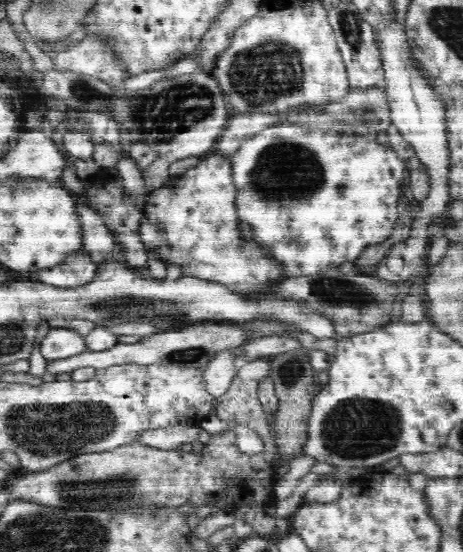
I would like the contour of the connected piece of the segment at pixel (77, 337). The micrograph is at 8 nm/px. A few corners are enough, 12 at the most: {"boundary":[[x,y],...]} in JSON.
{"boundary":[[50,327],[39,349],[46,361],[87,350],[85,337]]}

